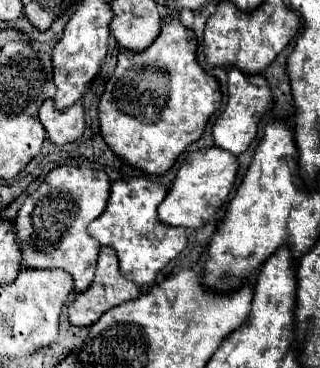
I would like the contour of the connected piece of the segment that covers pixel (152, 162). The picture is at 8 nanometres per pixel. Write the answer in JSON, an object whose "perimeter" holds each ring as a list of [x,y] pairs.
{"perimeter":[[[167,19],[161,27],[159,37],[143,53],[133,53],[133,51],[119,53],[117,69],[113,77],[107,81],[105,91],[99,99],[101,137],[119,159],[127,161],[129,165],[141,169],[147,175],[167,173],[177,161],[177,157],[187,149],[187,145],[191,145],[203,135],[209,117],[221,105],[219,83],[213,75],[205,73],[199,67],[195,59],[195,49],[197,49],[197,39],[193,31],[185,29],[179,23],[179,19]]]}

